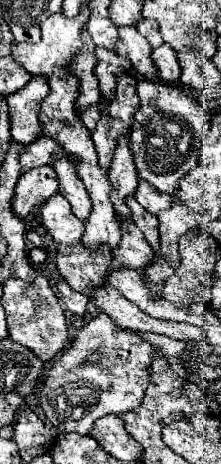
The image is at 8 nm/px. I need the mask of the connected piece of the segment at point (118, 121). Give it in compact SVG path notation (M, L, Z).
M123 73L117 79L117 89L115 89L115 99L105 105L103 117L99 119L91 139L95 143L97 155L99 155L99 167L109 169L113 151L117 147L117 137L123 137L125 133L131 131L133 117L141 105L137 91L135 91L135 77Z

